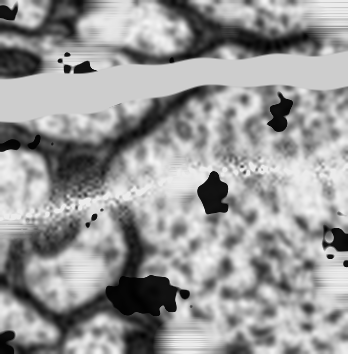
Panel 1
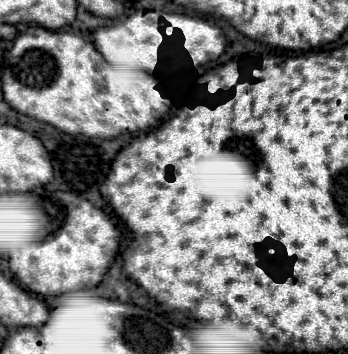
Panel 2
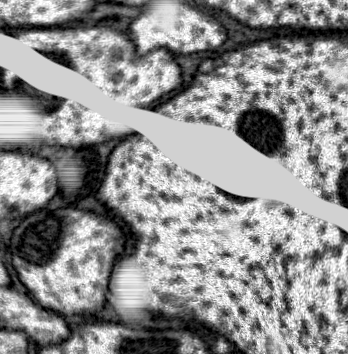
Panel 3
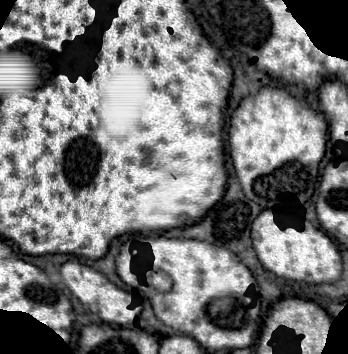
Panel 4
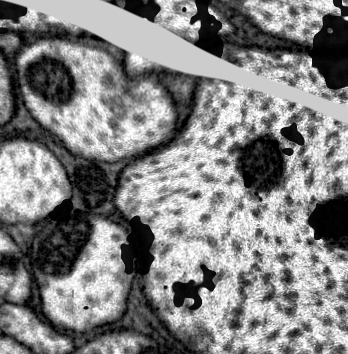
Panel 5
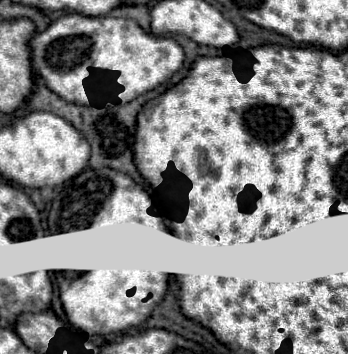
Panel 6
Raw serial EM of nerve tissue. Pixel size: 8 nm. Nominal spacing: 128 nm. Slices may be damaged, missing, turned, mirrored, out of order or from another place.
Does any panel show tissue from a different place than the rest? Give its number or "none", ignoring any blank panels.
none

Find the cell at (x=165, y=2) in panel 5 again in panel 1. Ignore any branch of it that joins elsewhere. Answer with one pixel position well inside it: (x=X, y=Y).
(x=131, y=22)

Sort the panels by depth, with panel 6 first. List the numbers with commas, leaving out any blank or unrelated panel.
6, 4, 5, 3, 2, 1

